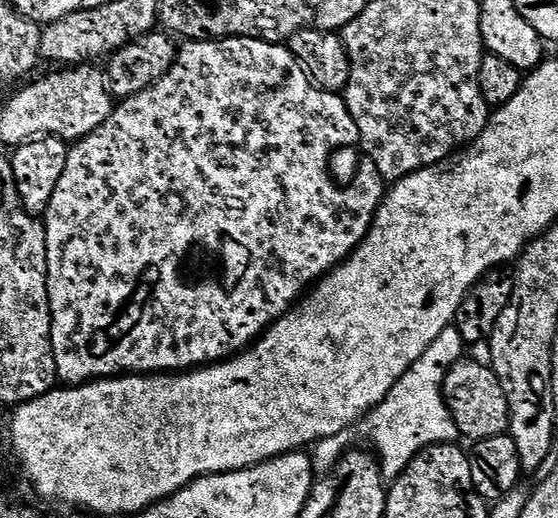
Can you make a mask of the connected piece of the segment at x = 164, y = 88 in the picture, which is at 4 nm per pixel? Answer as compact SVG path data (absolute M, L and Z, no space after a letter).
M231 37L194 40L185 46L181 53L176 53L173 65L161 80L137 96L122 99L101 125L68 149L62 176L43 215L51 342L57 378L62 385L88 384L126 374L176 374L236 356L250 347L274 320L280 320L294 307L310 286L357 251L361 241L369 235L377 209L386 195L387 188L377 167L359 147L361 134L344 99L336 92L316 86L304 65L284 43Z

